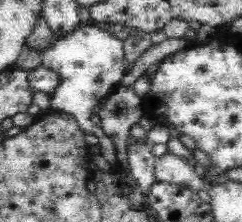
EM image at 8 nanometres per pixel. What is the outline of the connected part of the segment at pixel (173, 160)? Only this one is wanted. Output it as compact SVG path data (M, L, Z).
M170 152L165 153L155 161L155 182L185 186L195 192L210 187L209 183L199 179L197 166L192 160L185 160Z

